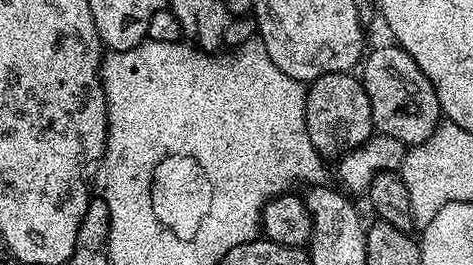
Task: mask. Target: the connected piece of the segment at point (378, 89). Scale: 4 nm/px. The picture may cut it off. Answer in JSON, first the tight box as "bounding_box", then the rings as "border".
{"bounding_box":[360,45,443,145],"border":[[[397,45],[378,47],[365,56],[360,67],[360,78],[372,105],[372,121],[377,134],[396,137],[396,141],[413,145],[428,141],[443,118],[442,110],[432,89],[432,81],[424,77],[406,50]]]}

